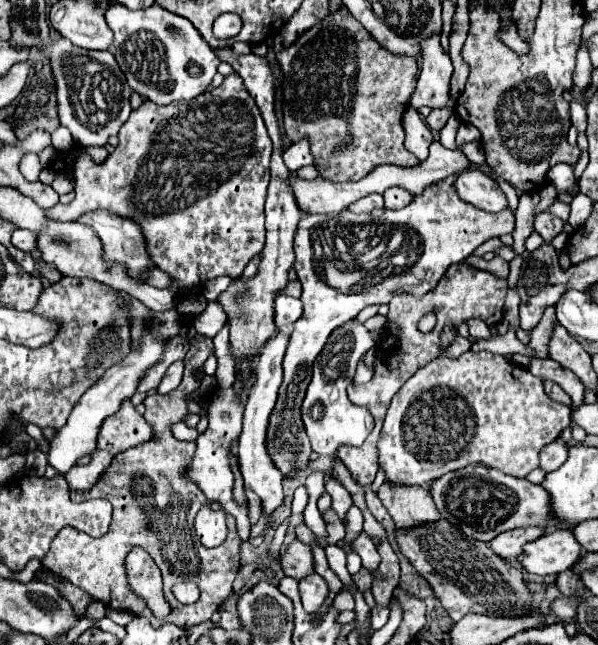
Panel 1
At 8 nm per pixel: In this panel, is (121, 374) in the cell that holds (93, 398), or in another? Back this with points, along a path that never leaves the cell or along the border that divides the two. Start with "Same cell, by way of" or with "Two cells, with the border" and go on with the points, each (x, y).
Same cell, by way of (107, 389)

